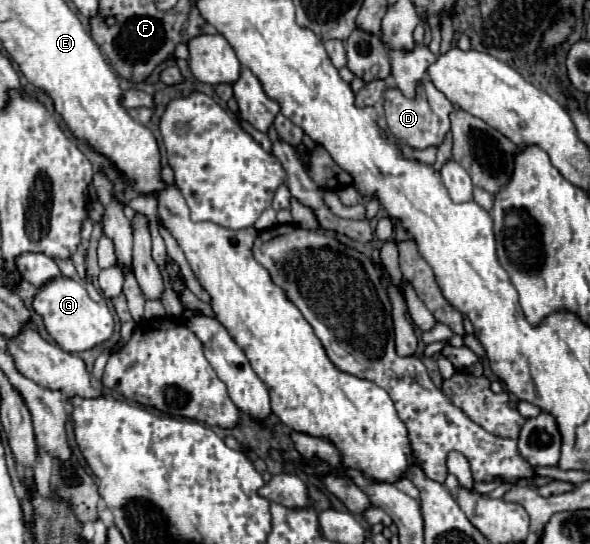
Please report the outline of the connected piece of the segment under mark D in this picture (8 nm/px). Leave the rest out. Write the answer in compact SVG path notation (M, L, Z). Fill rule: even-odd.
M423 78L417 84L415 98L405 98L397 86L391 86L385 90L385 120L387 130L393 138L423 150L429 146L439 146L449 130L449 112L453 112L453 104L445 98L443 92L439 92L429 78Z

